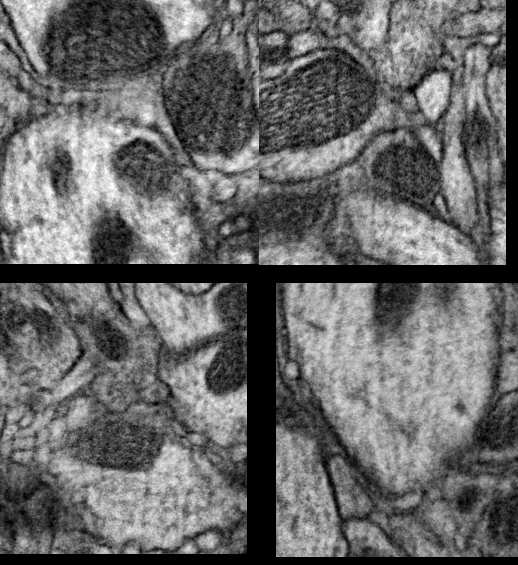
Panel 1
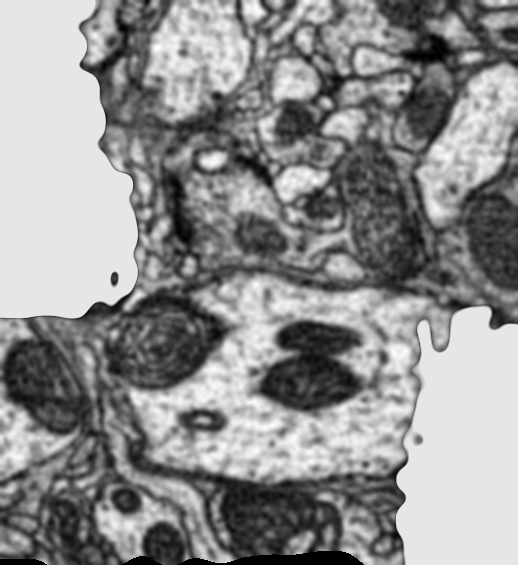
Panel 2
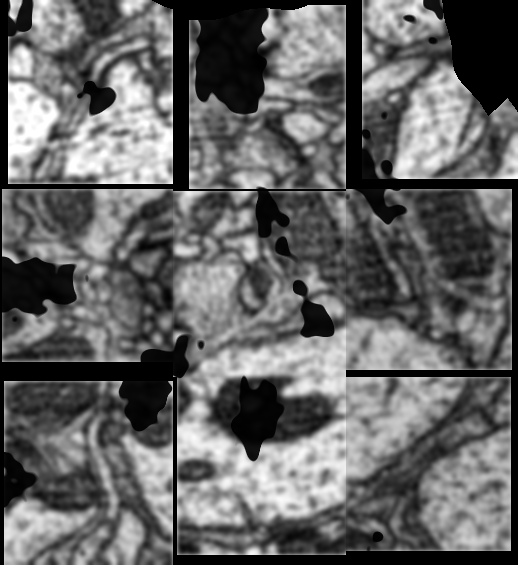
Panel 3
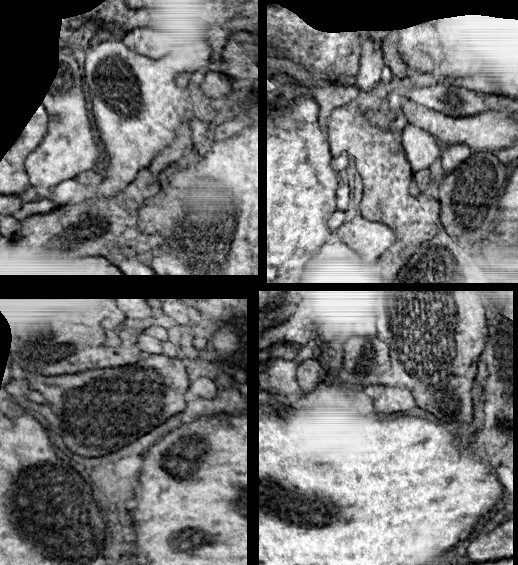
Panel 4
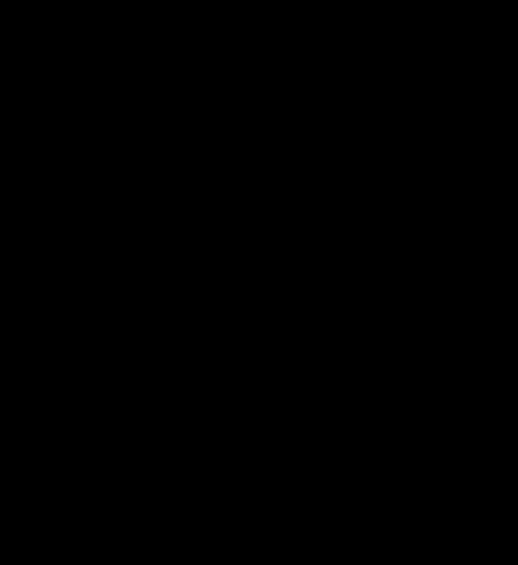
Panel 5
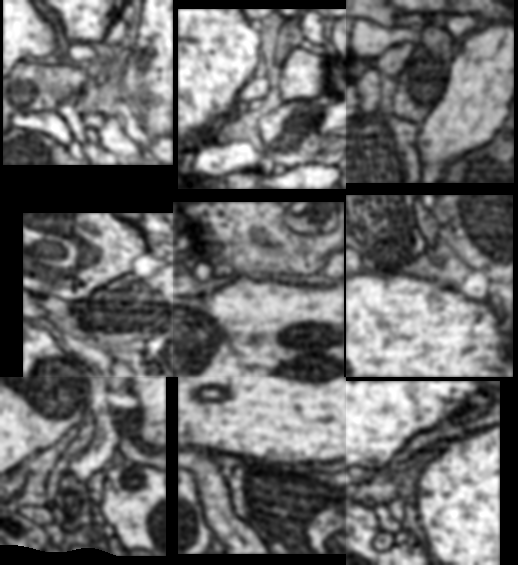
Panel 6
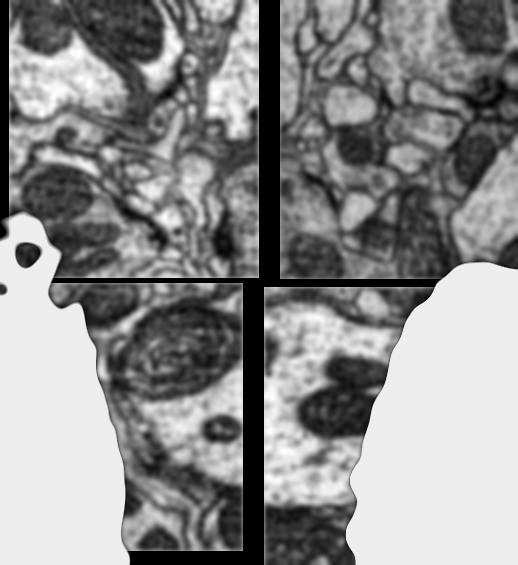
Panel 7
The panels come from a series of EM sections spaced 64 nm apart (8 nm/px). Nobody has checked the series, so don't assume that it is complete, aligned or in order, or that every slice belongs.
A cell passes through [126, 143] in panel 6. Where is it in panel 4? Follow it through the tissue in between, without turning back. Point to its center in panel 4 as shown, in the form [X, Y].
[186, 316]

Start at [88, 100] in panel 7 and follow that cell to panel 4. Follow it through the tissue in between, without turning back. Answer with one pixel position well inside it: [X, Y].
[69, 148]

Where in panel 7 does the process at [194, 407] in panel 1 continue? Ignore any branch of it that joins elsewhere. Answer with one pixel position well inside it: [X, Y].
[130, 19]

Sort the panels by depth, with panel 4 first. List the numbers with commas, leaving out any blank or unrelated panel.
4, 1, 3, 6, 2, 7

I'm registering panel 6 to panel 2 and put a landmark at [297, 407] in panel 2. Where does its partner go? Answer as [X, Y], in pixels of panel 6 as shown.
[315, 379]

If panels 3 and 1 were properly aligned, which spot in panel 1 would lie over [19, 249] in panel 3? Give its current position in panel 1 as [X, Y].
[90, 392]

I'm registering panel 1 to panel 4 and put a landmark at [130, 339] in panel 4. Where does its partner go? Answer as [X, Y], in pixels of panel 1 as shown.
[20, 394]

